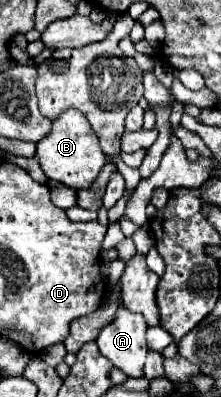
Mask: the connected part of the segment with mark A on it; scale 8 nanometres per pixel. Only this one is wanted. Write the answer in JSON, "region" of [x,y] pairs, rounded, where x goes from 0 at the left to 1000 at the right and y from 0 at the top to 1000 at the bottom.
{"region":[[[543,766],[534,781],[525,781],[516,806],[452,836],[452,846],[434,851],[434,866],[443,866],[452,887],[462,887],[462,897],[480,897],[570,947],[633,952],[652,912],[661,912],[661,892],[670,892],[670,872],[661,872],[661,851],[652,851],[661,826],[670,826],[670,816],[652,811],[643,791],[597,791],[570,771]]]}

